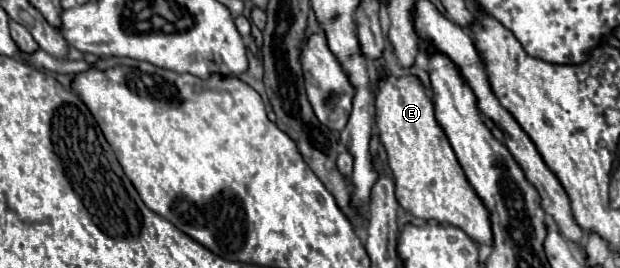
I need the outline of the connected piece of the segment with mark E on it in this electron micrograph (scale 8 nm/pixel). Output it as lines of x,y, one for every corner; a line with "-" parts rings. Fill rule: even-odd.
389,75
379,85
375,97
375,123
381,143
389,155
389,167
395,175
395,193
399,205
425,221
441,225
453,225
463,229
475,243
493,245
491,217
487,205
477,197
475,189
467,181
457,157
449,145
449,139
441,131
433,115
433,101
425,93
421,81
413,75
395,79

